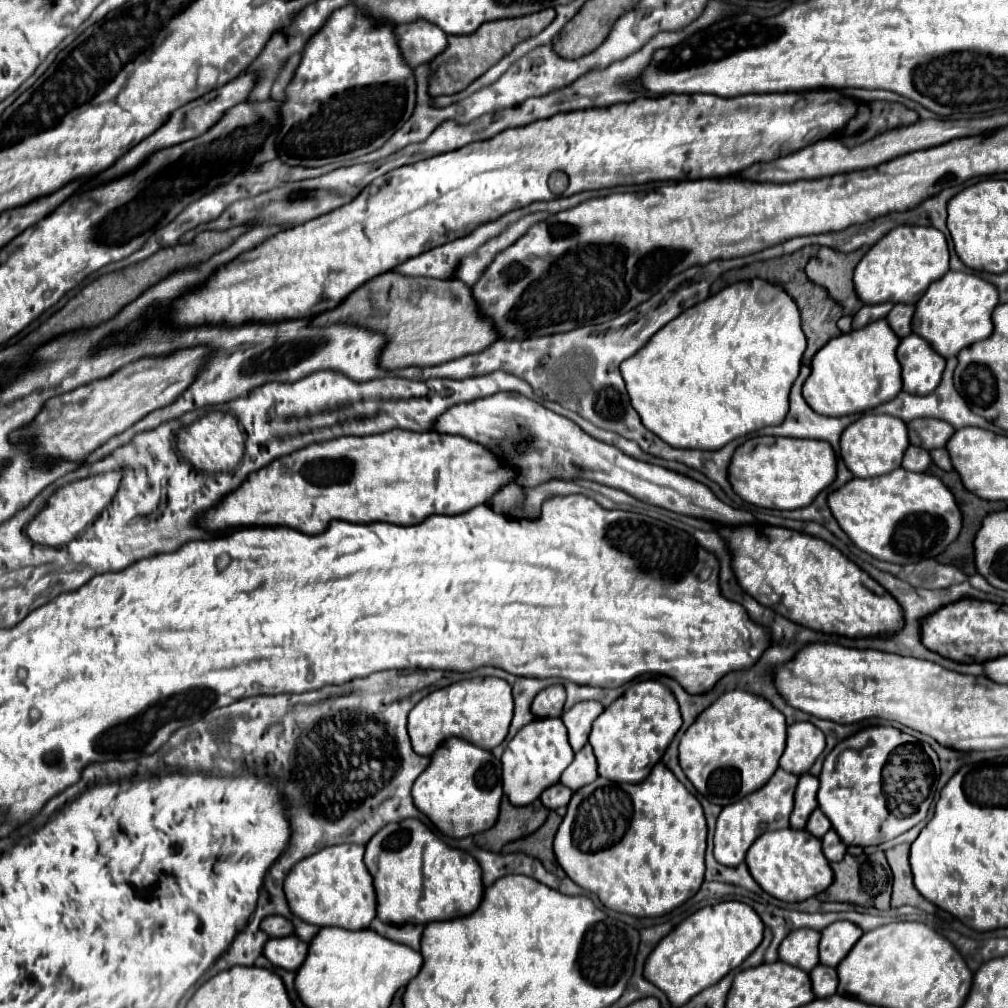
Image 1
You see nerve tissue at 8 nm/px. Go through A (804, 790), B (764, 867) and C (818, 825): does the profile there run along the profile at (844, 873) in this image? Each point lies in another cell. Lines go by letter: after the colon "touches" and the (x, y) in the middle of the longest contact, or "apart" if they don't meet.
A: apart
B: touches (832, 874)
C: apart

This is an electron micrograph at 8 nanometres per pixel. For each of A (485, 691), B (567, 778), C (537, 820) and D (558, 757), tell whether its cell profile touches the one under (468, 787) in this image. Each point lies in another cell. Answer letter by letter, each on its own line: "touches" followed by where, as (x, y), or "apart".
A: touches (464, 740)
B: apart
C: touches (494, 823)
D: touches (500, 776)

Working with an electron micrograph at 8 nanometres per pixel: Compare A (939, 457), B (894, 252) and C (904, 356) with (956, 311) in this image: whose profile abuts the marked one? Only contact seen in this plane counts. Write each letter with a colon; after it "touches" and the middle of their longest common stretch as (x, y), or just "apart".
A: apart
B: touches (931, 284)
C: touches (929, 344)

